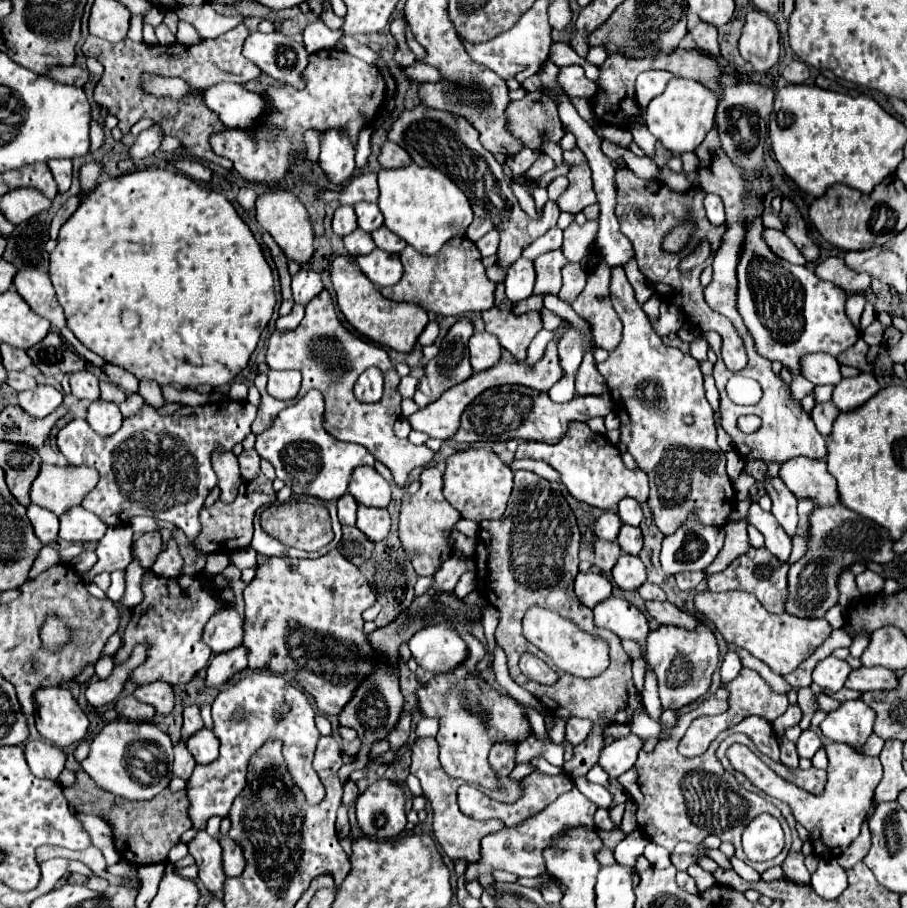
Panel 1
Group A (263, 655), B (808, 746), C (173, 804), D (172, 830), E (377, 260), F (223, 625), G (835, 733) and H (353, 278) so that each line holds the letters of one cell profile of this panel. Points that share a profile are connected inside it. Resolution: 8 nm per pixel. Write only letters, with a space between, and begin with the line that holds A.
A
B
C D
E
F
G
H

